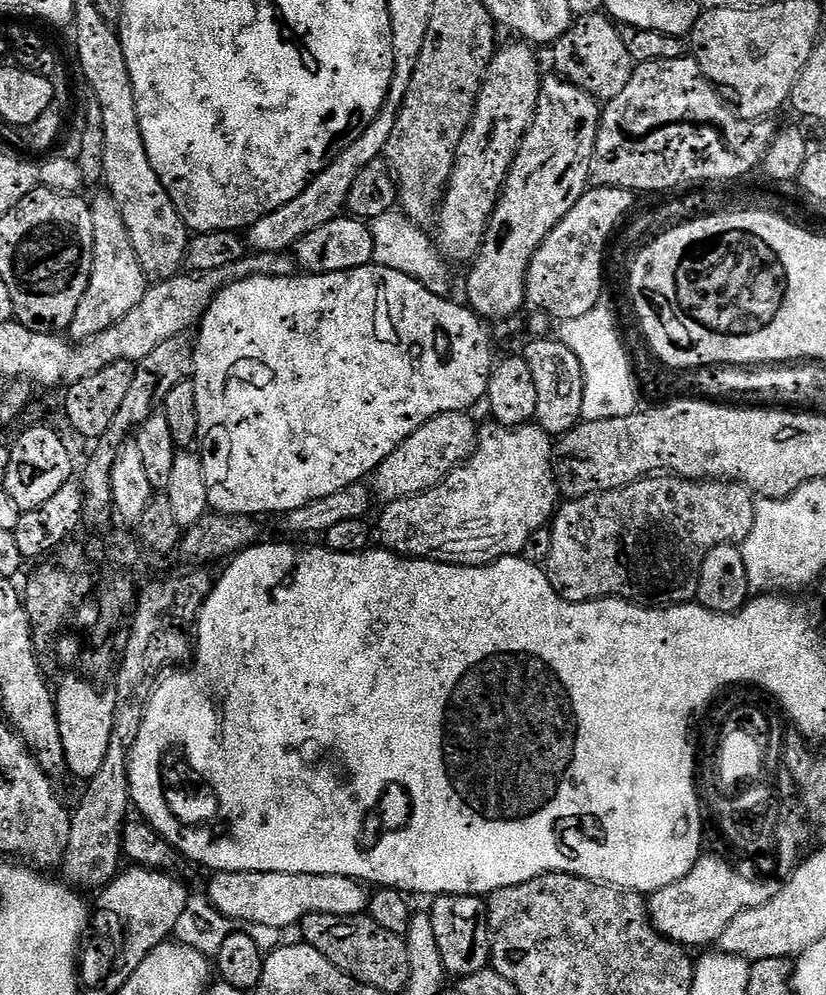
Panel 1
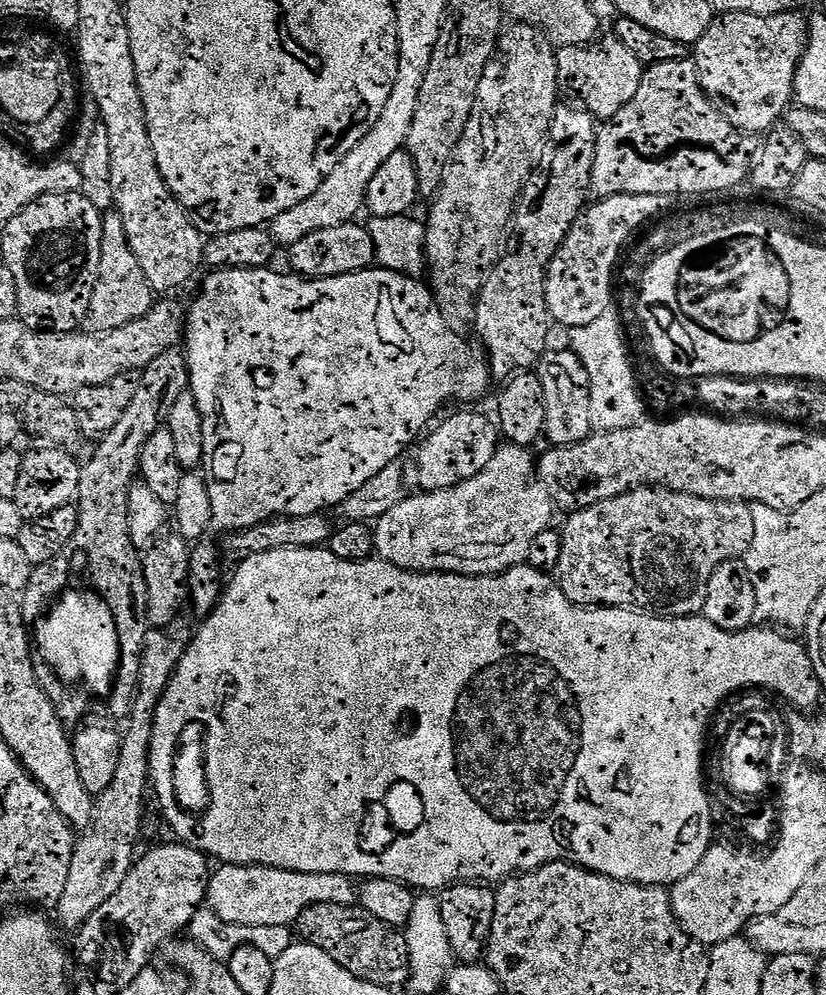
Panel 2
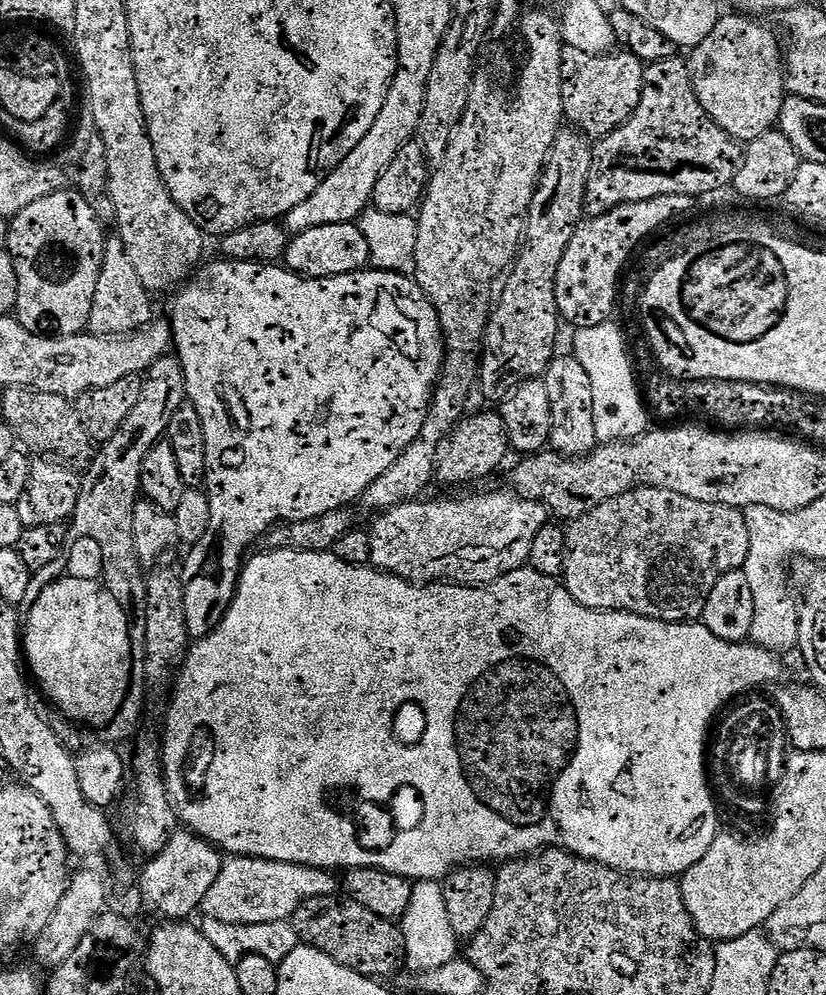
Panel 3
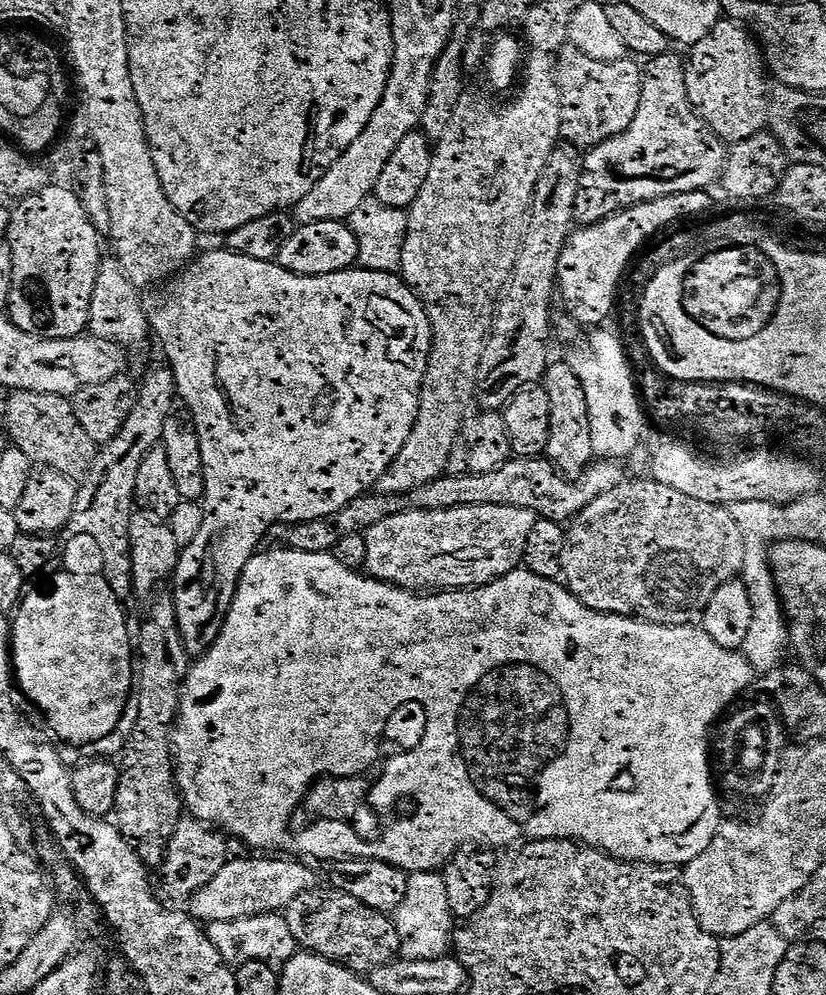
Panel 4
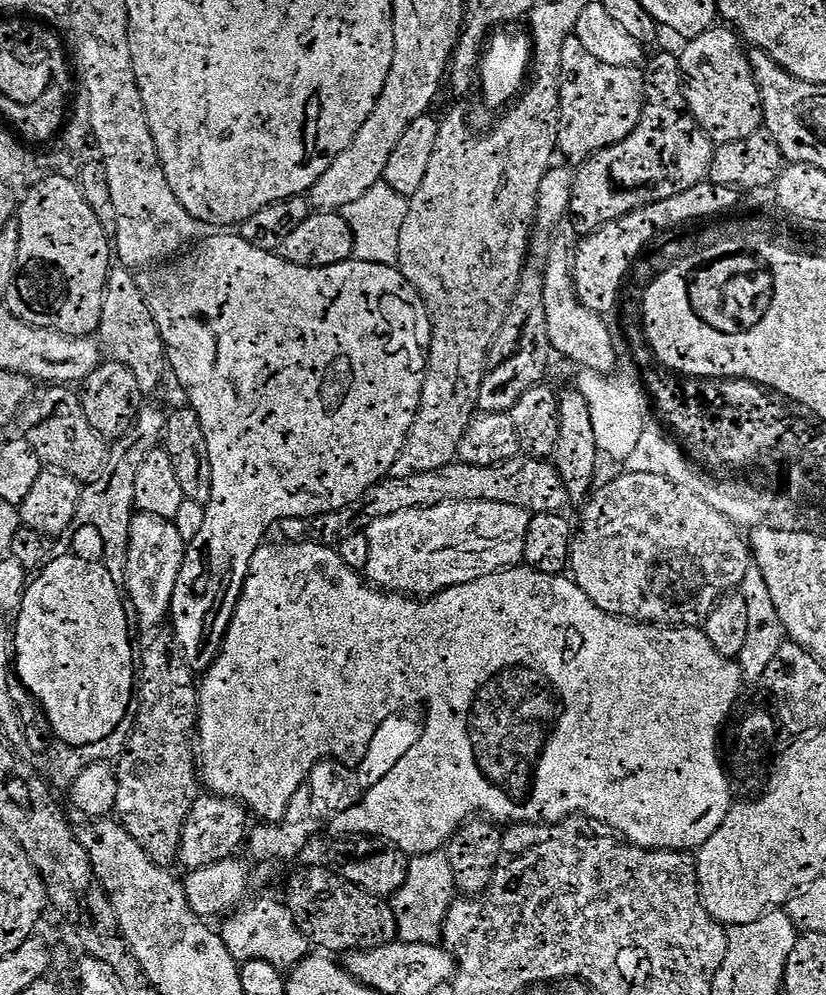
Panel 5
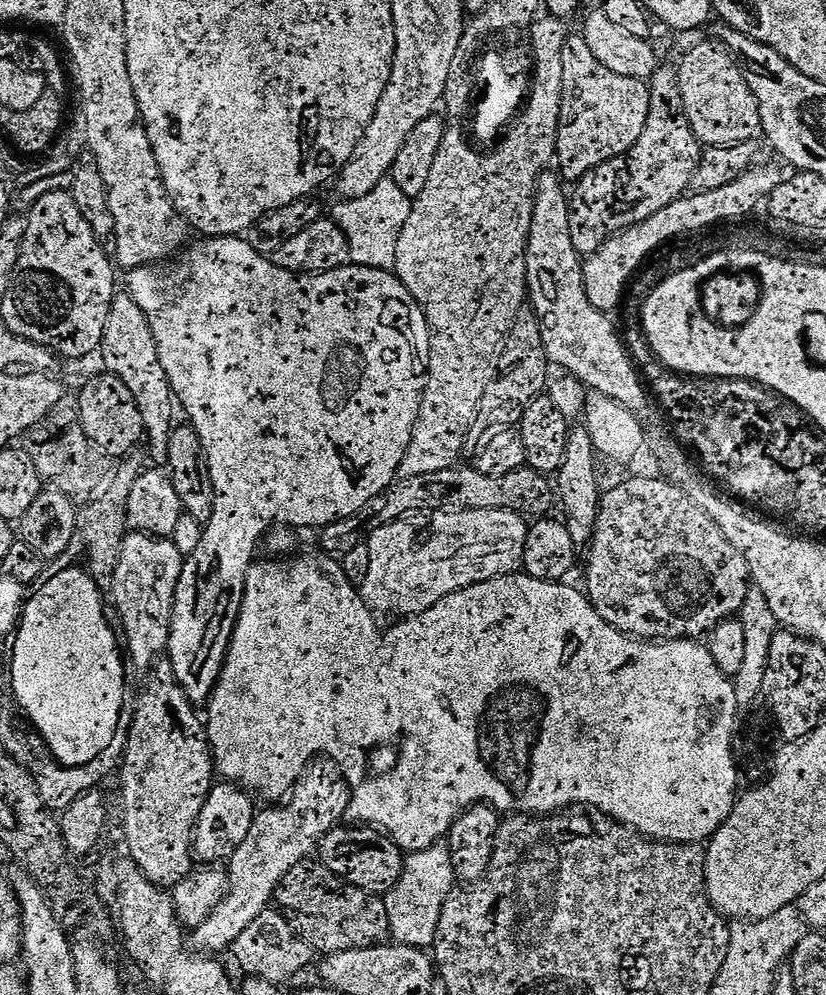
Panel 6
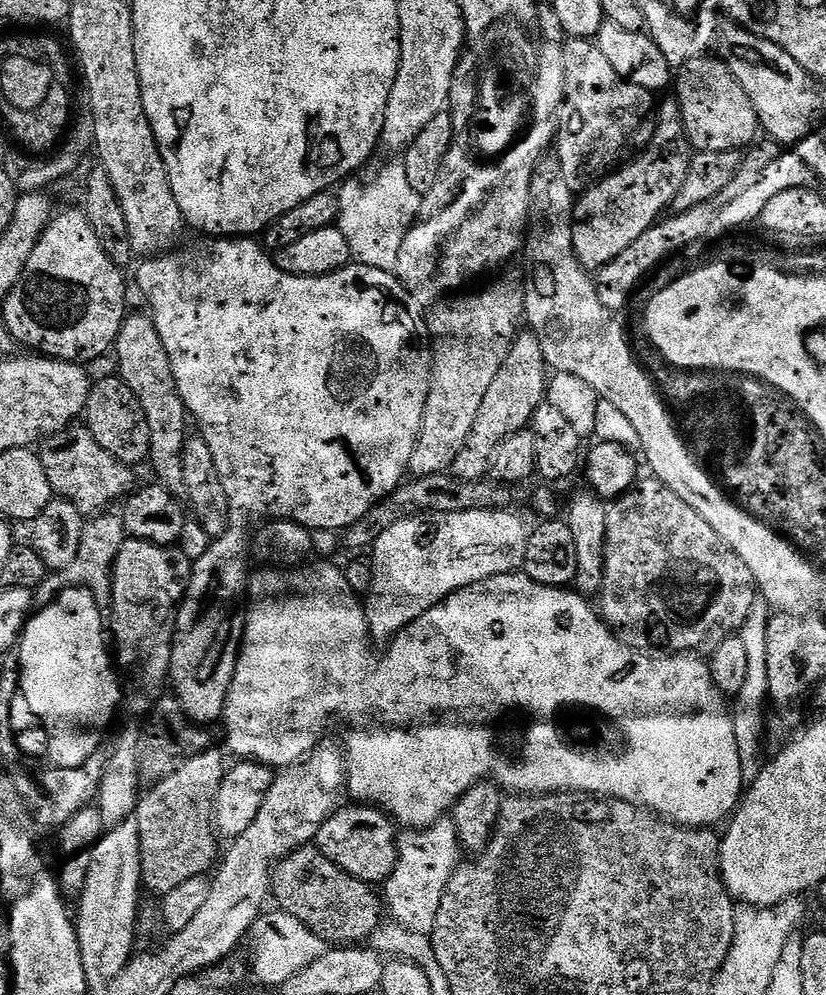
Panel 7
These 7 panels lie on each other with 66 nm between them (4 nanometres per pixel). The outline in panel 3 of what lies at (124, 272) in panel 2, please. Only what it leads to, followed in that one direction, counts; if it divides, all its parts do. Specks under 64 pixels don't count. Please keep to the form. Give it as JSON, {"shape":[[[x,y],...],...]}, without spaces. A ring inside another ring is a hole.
{"shape":[[[109,237],[105,241],[102,270],[99,272],[98,286],[95,287],[94,303],[88,319],[89,333],[95,336],[123,336],[144,328],[154,316],[150,300],[151,295],[139,281],[120,238]]]}

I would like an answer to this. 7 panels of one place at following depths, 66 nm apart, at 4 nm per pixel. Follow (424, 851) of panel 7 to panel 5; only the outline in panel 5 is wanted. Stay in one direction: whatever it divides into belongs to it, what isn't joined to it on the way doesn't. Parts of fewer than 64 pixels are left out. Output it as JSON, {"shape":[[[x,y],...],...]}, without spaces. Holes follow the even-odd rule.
{"shape":[[[441,855],[413,857],[409,861],[403,886],[390,902],[397,928],[397,939],[406,944],[436,944],[441,939],[445,915],[455,896],[453,874]]]}

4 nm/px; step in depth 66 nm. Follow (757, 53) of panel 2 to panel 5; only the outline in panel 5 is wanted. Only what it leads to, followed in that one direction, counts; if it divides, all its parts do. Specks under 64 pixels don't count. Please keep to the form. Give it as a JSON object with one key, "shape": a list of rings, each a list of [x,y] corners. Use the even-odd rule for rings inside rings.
{"shape":[[[713,26],[683,46],[678,59],[682,104],[687,115],[689,112],[696,119],[697,126],[716,146],[757,135],[762,128],[760,89],[756,87],[749,57],[744,57],[741,37],[731,27]]]}

